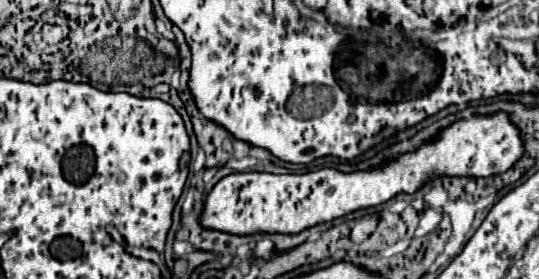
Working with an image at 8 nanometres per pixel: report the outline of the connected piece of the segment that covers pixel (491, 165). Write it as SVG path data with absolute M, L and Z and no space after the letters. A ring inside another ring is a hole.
M497 112L491 116L473 116L471 120L457 120L449 128L439 130L433 138L423 142L415 152L407 152L399 158L385 160L379 166L369 170L355 170L355 172L339 172L335 168L321 168L307 174L269 174L269 172L235 172L221 178L211 192L203 198L203 210L199 216L199 224L205 230L219 230L225 234L235 236L249 236L257 232L265 234L299 234L311 226L321 222L331 222L355 210L373 208L385 204L397 194L413 194L421 190L425 184L433 182L441 176L471 176L471 178L485 178L507 172L521 156L523 156L523 140L519 136L519 128L511 124L505 112Z

